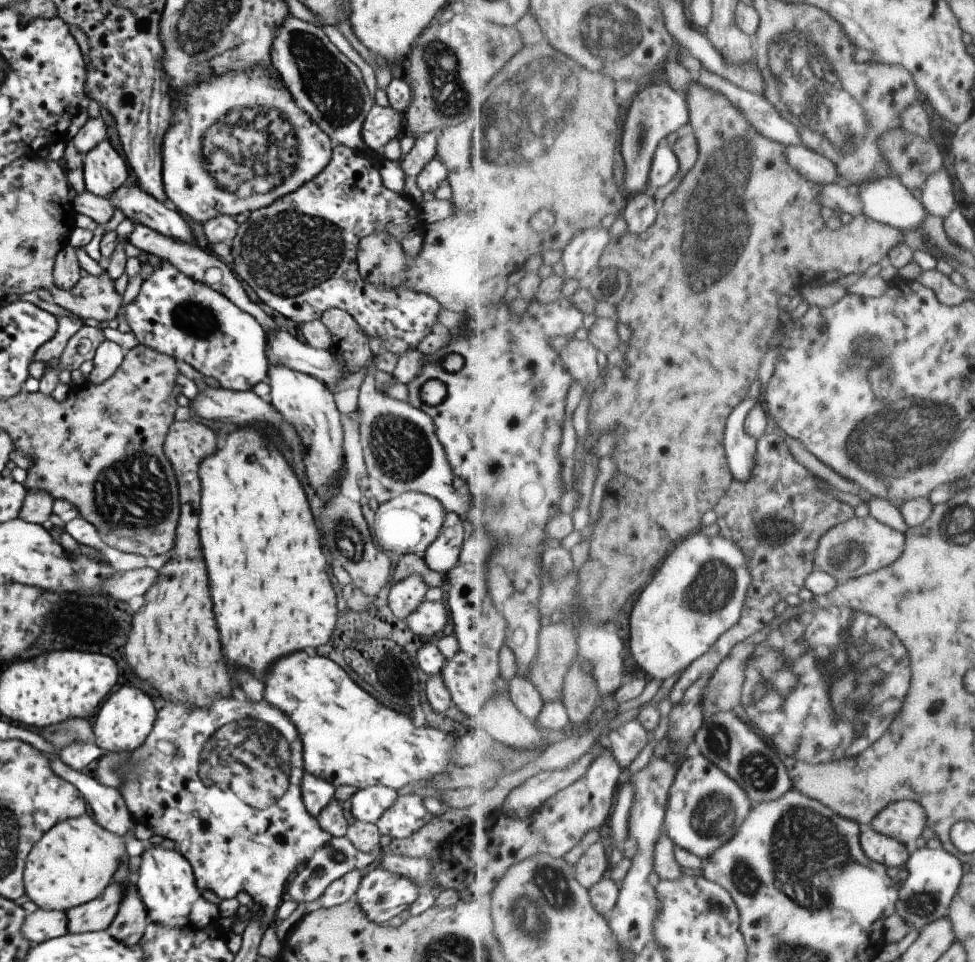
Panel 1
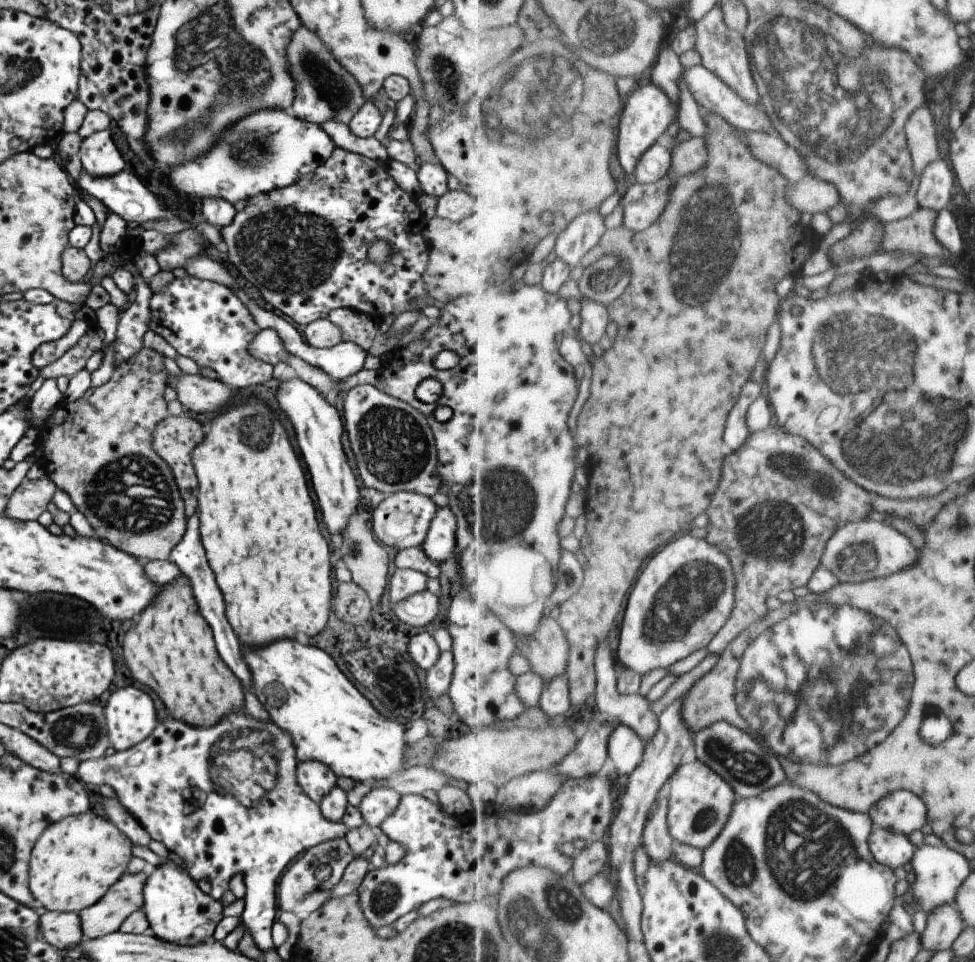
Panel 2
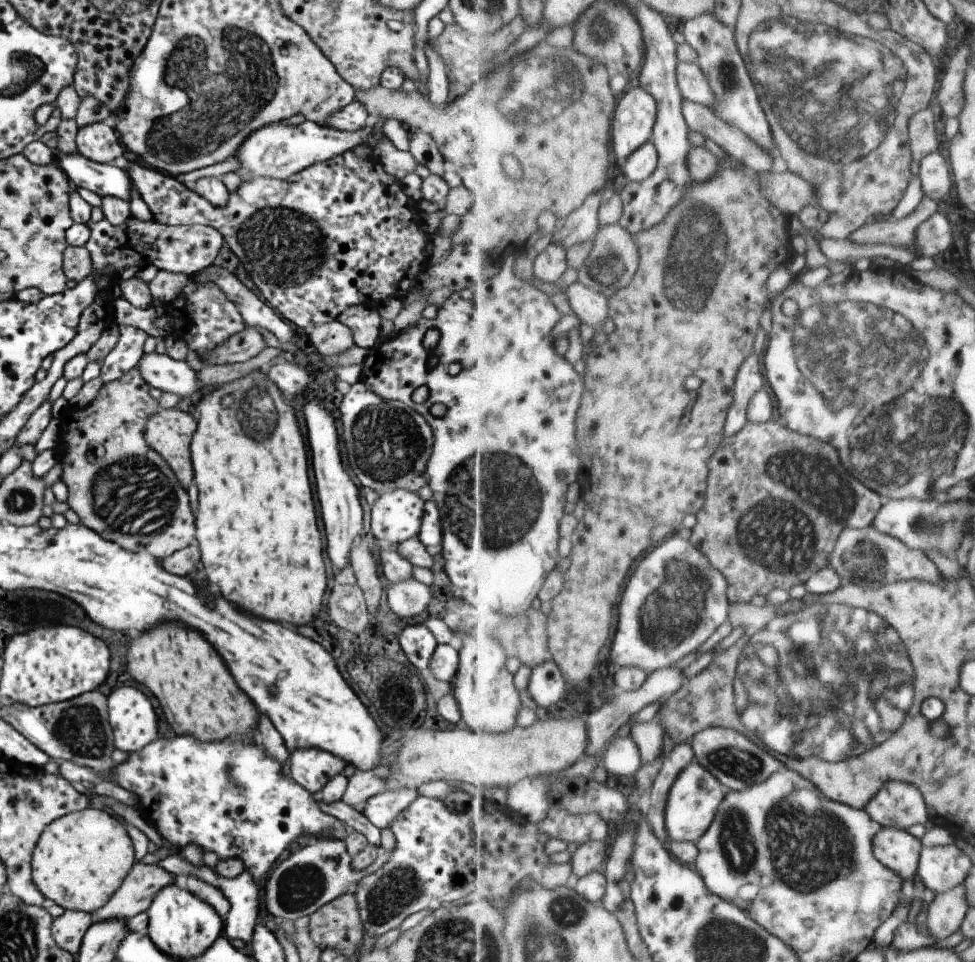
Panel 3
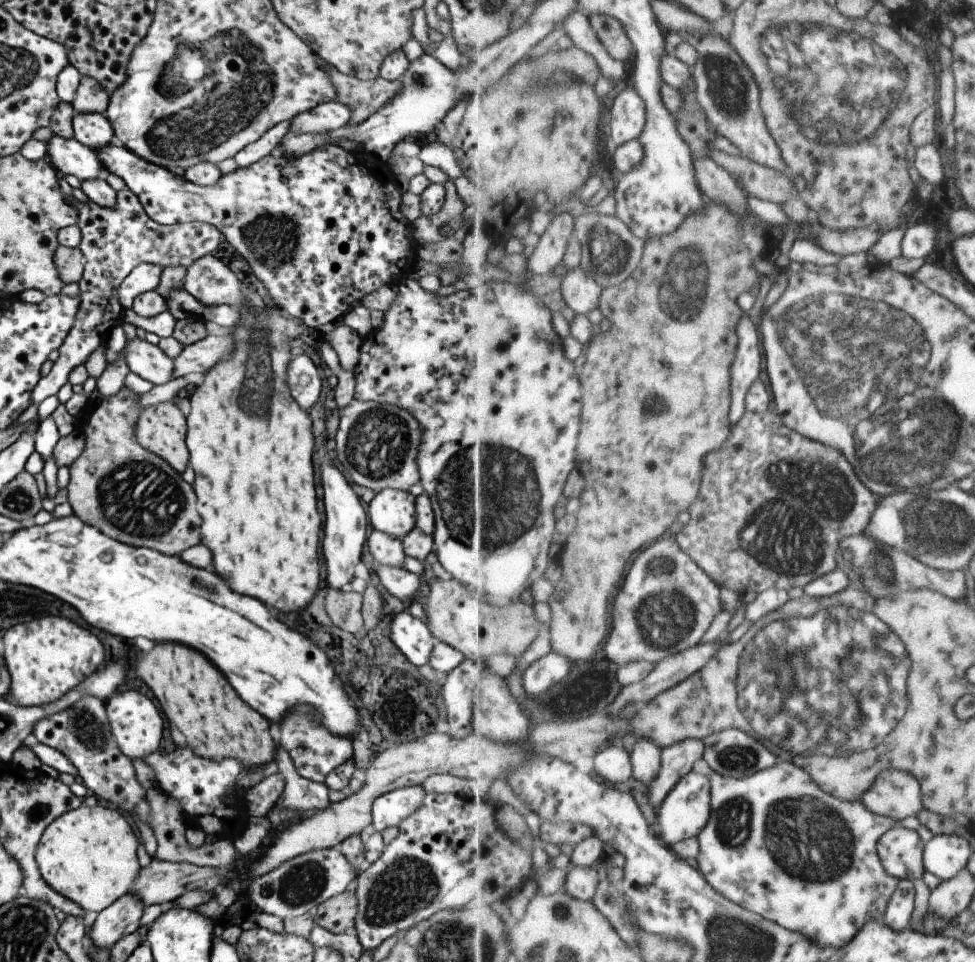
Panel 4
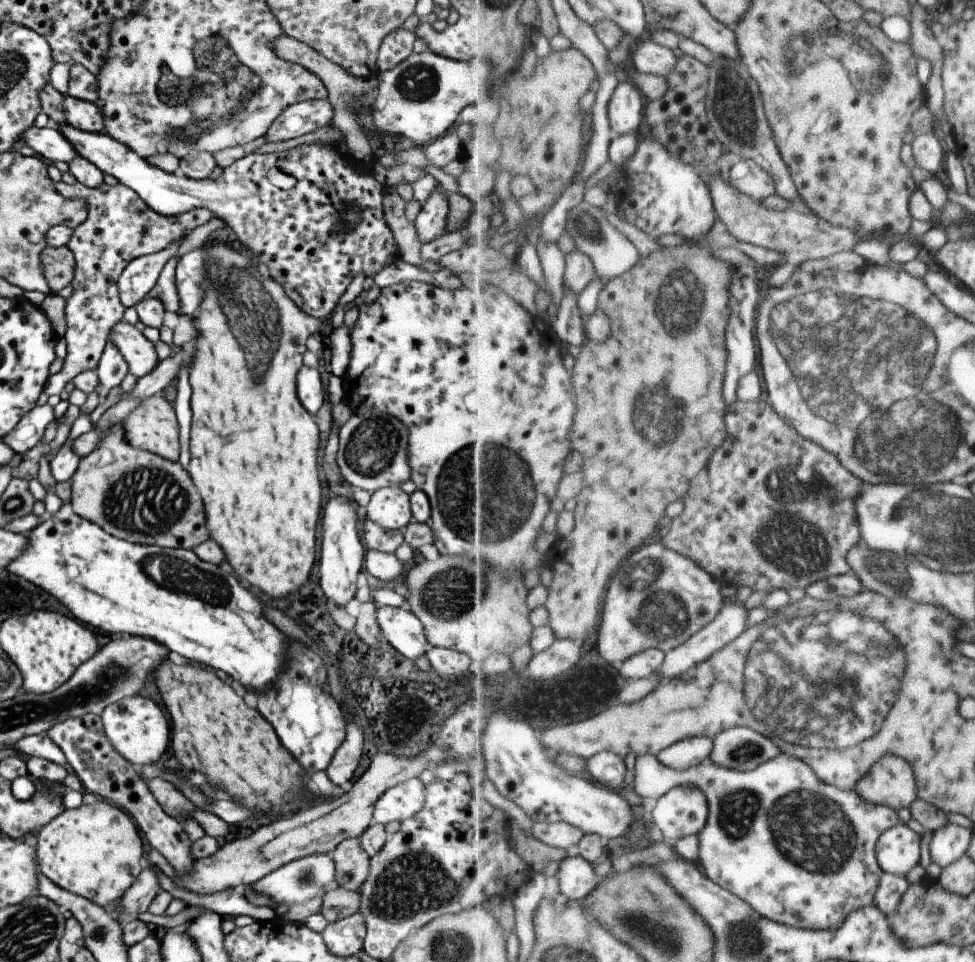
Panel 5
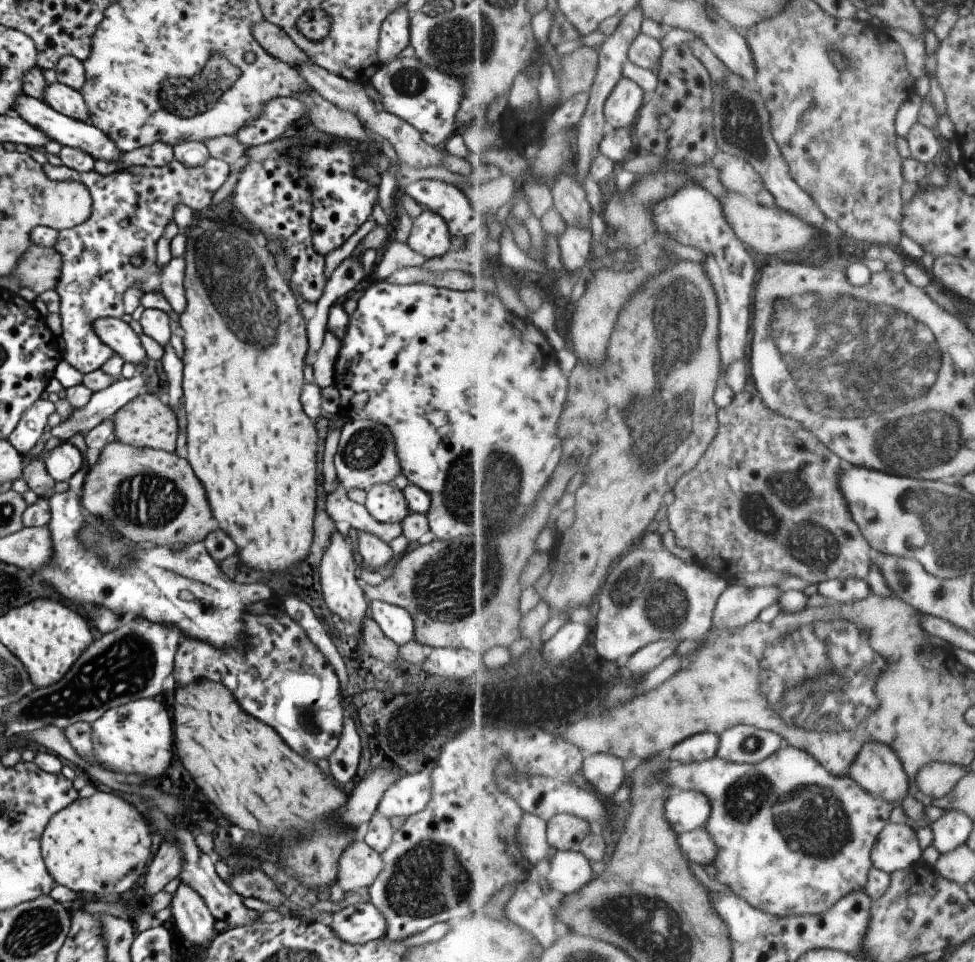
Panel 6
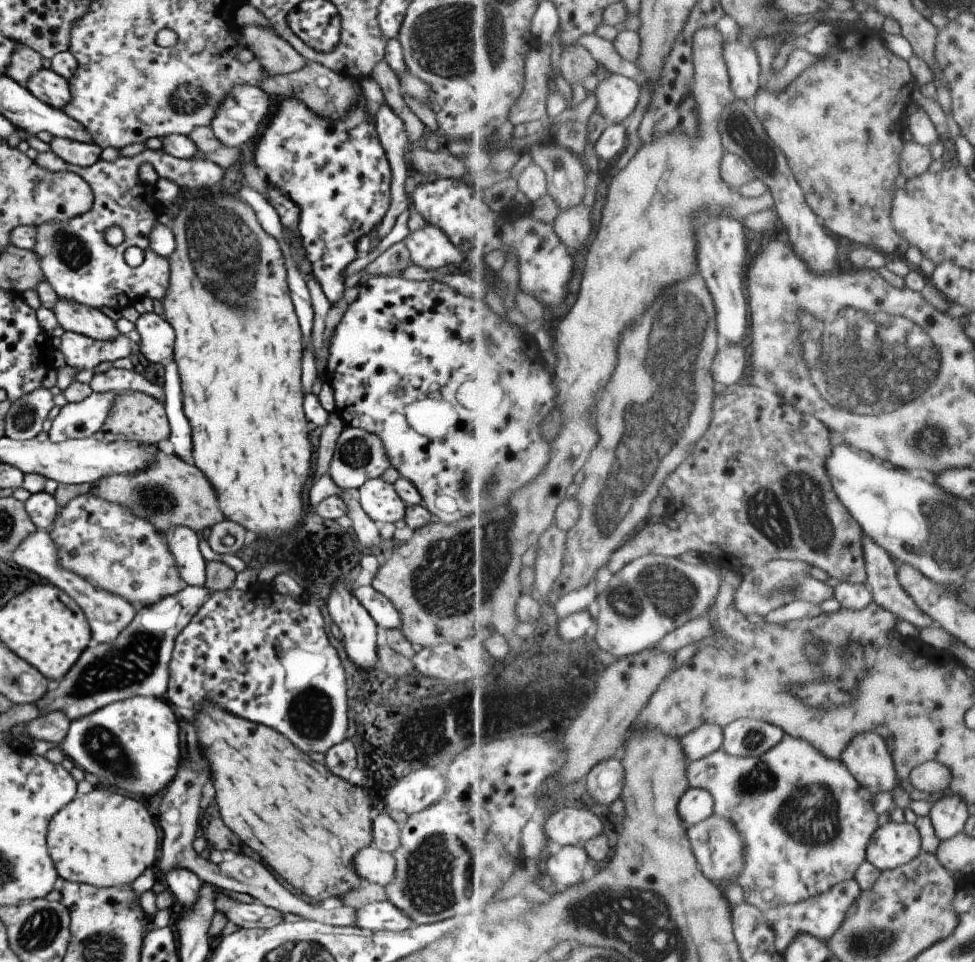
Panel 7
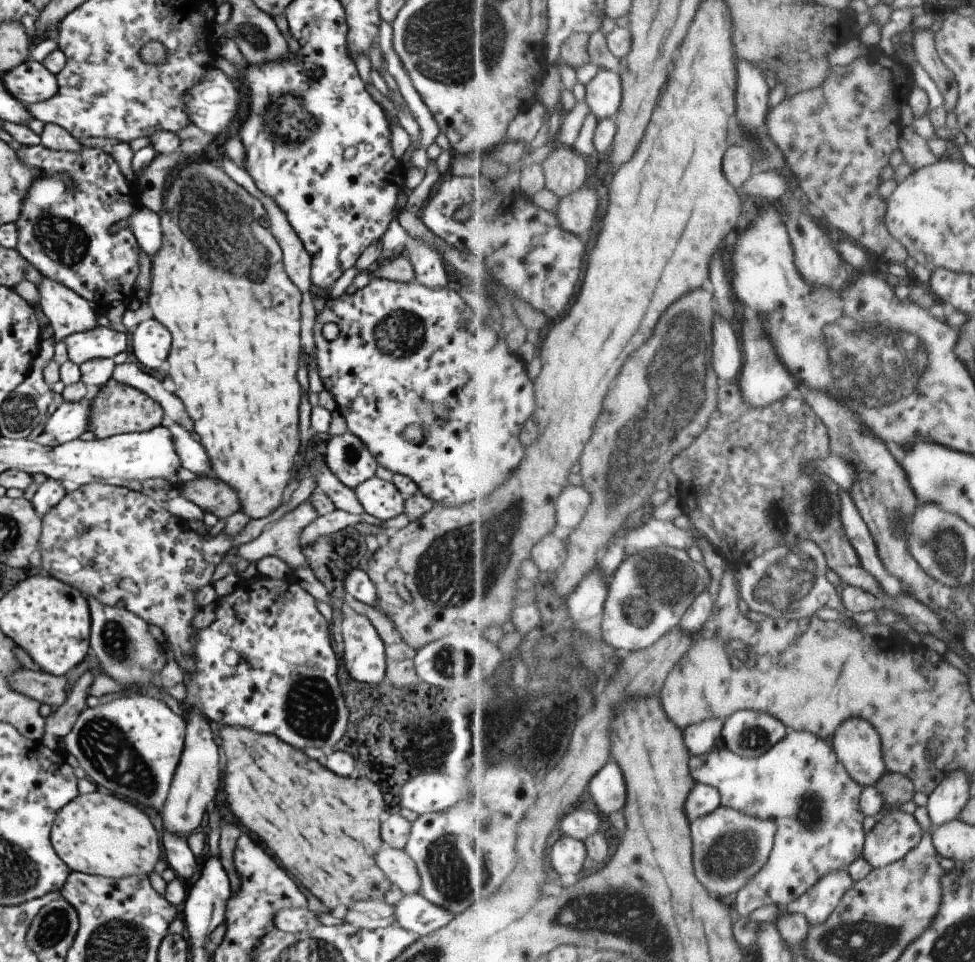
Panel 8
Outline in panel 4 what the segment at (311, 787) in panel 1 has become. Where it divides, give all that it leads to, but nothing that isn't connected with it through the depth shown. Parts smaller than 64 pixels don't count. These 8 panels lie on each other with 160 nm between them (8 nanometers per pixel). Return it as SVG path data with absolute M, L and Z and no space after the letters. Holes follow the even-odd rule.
M297 705L287 711L277 725L278 746L292 760L296 773L315 783L323 783L323 779L333 768L351 757L351 741L344 736L331 734L326 726L320 723L320 714L309 705Z

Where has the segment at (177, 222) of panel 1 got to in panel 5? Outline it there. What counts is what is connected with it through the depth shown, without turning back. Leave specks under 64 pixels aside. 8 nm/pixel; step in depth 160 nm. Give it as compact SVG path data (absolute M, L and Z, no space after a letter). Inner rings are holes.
M32 124L20 134L19 140L32 148L34 154L45 160L47 164L59 161L68 164L77 155L66 138L52 125L37 128Z

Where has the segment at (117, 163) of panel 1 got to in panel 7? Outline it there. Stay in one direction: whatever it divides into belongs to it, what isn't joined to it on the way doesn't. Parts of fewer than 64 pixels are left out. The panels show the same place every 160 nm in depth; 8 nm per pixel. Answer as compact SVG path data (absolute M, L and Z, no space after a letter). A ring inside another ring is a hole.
M40 68L29 76L24 88L41 102L55 109L64 109L69 102L69 86L65 79L50 69Z

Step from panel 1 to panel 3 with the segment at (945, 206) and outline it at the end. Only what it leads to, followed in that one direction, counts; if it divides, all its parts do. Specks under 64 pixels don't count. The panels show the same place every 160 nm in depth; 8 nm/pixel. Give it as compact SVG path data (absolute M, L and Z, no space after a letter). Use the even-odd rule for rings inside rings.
M933 151L924 156L918 172L924 196L930 196L938 202L947 198L953 188L954 178L951 178L949 162L941 152Z

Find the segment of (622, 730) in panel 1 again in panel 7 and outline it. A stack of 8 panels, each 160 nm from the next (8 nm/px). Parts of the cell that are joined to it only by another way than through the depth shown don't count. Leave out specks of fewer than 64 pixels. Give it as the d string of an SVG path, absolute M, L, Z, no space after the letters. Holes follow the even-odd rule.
M605 760L597 764L588 775L589 795L600 804L613 804L622 799L625 787L626 771L624 764L617 760Z

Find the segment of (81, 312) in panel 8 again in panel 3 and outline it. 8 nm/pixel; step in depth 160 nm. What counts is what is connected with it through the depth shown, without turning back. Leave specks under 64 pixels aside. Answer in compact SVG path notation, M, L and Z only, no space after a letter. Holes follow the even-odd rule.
M143 353L135 368L139 376L153 388L162 393L171 393L179 398L185 398L196 393L201 387L185 360L176 361L164 354Z

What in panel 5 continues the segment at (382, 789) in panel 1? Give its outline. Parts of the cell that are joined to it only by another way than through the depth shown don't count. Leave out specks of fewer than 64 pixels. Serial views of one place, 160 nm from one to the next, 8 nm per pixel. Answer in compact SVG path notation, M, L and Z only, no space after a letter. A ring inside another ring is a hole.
M418 777L396 784L374 802L372 820L382 825L391 820L403 821L421 810L424 796L424 784Z

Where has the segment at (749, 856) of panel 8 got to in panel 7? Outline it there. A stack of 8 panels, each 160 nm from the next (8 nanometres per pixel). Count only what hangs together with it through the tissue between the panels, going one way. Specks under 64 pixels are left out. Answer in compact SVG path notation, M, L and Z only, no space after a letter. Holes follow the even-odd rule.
M715 812L707 821L689 828L689 840L693 844L697 861L701 862L700 870L706 878L720 886L738 882L737 877L742 875L746 866L746 845L740 830L733 822Z

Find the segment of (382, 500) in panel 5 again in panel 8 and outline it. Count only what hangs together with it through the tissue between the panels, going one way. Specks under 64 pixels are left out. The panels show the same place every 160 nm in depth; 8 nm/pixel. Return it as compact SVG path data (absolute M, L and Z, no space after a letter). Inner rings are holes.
M371 477L354 489L356 499L363 511L377 520L387 520L404 512L404 498L393 483Z

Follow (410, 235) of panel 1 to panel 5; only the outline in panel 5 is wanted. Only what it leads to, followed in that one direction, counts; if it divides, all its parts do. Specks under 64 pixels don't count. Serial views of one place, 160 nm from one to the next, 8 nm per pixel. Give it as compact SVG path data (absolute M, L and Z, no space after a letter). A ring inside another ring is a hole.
M67 123L50 125L57 129L66 138L66 141L69 142L69 144L74 148L74 151L77 155L85 158L85 160L88 160L91 162L91 164L94 164L103 174L110 174L119 183L128 186L131 190L134 190L139 195L139 198L141 198L141 200L150 209L153 209L155 213L165 216L177 216L179 214L183 214L190 208L201 207L211 212L212 216L217 216L217 218L220 218L222 222L225 222L225 224L227 224L229 228L231 228L231 230L235 233L235 236L237 236L239 242L241 242L243 246L249 248L249 250L252 250L254 256L258 257L257 260L265 263L265 266L268 268L269 276L274 278L278 283L281 283L285 294L295 303L295 306L300 308L310 317L317 319L323 318L323 316L327 315L329 312L332 312L332 308L335 306L337 300L339 300L341 294L345 292L345 288L347 288L347 285L349 282L351 282L351 279L355 276L355 274L362 272L365 277L373 278L383 268L383 265L385 265L385 260L387 260L395 248L397 248L398 239L392 235L392 232L389 230L389 228L387 228L386 222L383 218L382 200L384 186L380 182L377 182L377 180L375 180L371 174L365 173L361 164L353 164L353 162L351 162L347 156L339 154L337 150L329 146L321 146L321 144L297 145L294 148L276 153L249 153L248 155L243 155L239 160L236 160L228 167L225 167L218 179L215 179L214 181L211 179L197 180L188 179L179 173L167 174L166 172L159 170L159 168L156 166L151 166L145 159L137 156L128 146L113 140L113 138L107 136L107 134L103 132L87 132L73 128ZM269 168L277 168L281 174L289 174L289 176L293 176L293 178L295 178L295 185L292 188L287 188L287 190L283 190L283 188L279 189L277 186L274 186L271 184L271 182L269 182L269 178L267 178L267 172L269 172ZM349 207L355 207L360 212L360 219L351 229L349 229L340 218L340 214Z

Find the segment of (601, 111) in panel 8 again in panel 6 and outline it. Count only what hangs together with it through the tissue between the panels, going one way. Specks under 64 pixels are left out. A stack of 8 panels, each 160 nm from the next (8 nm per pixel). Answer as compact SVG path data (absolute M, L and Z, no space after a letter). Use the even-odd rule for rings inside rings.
M623 77L604 107L608 128L634 129L646 99L643 88L637 82Z

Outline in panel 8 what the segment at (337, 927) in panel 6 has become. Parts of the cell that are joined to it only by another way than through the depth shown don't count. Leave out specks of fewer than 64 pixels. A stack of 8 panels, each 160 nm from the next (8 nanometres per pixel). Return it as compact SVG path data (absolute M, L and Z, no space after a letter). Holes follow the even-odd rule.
M419 893L404 895L394 906L394 926L415 934L425 936L449 920L454 919L454 914L446 908L426 901Z

